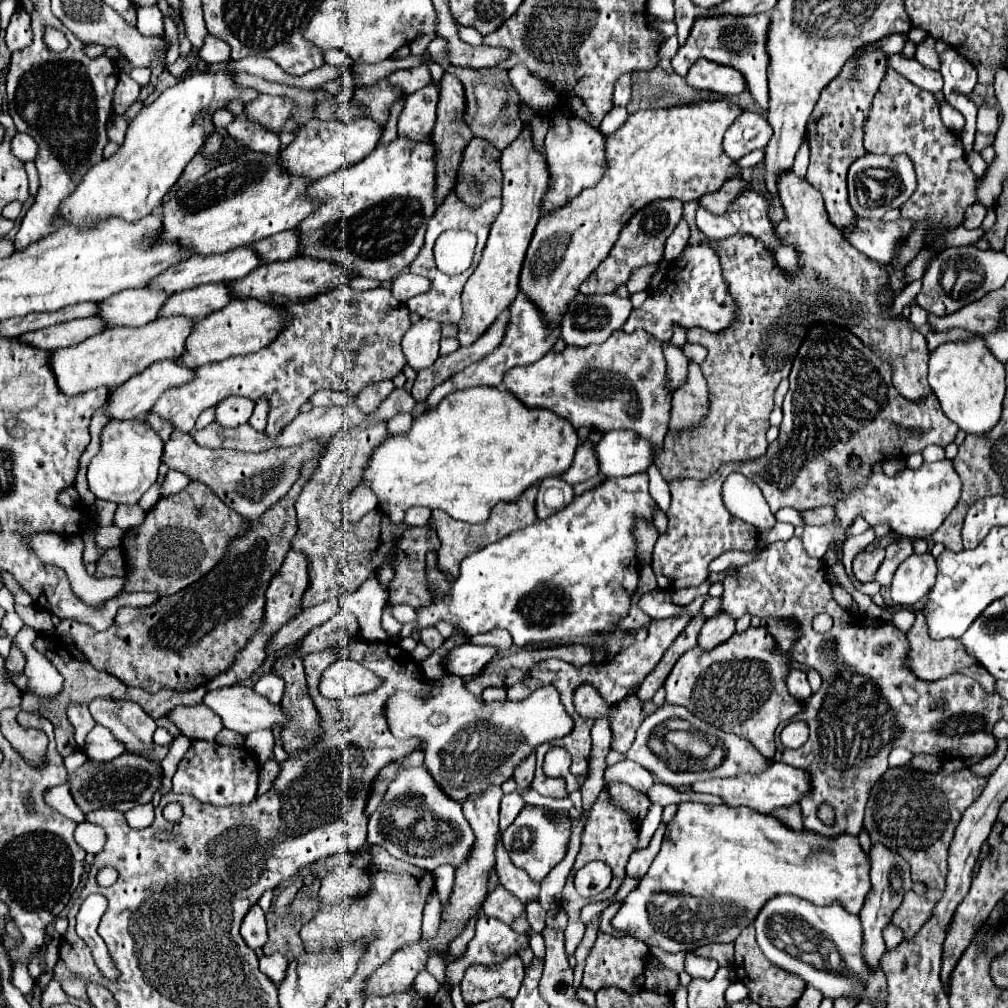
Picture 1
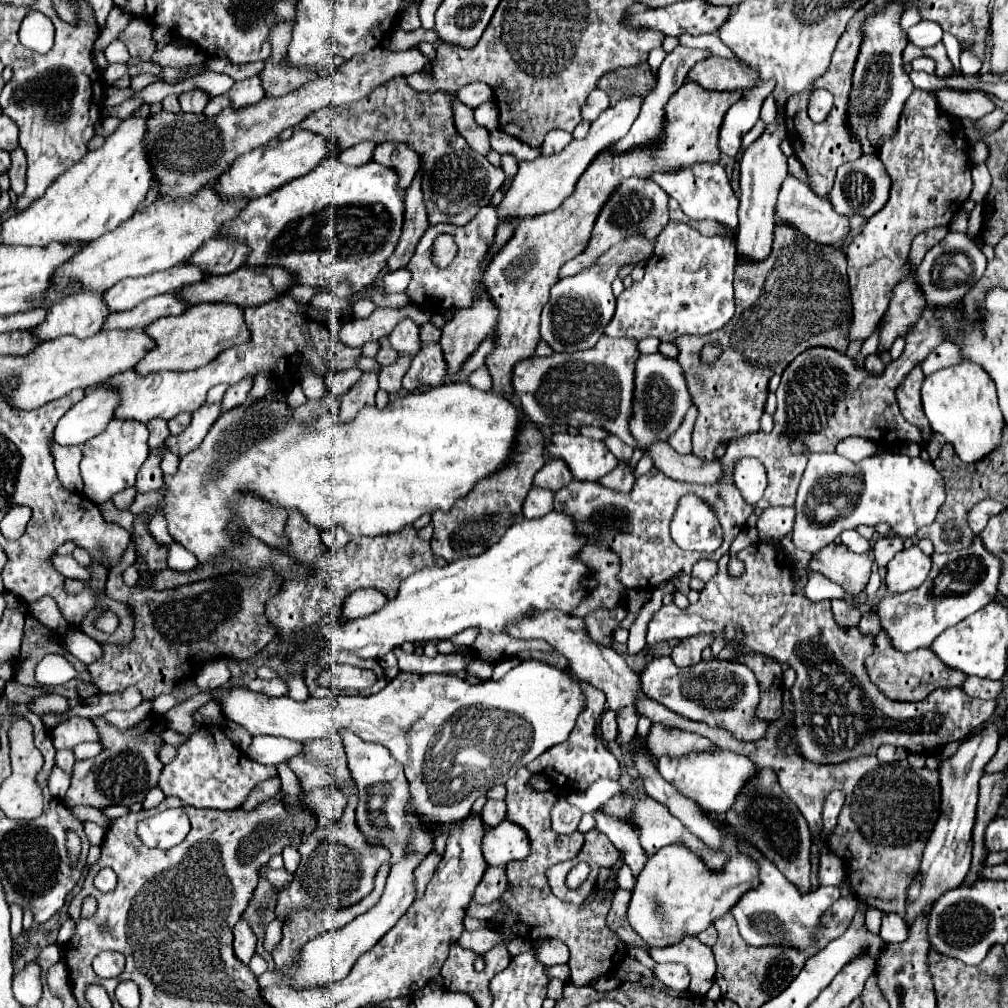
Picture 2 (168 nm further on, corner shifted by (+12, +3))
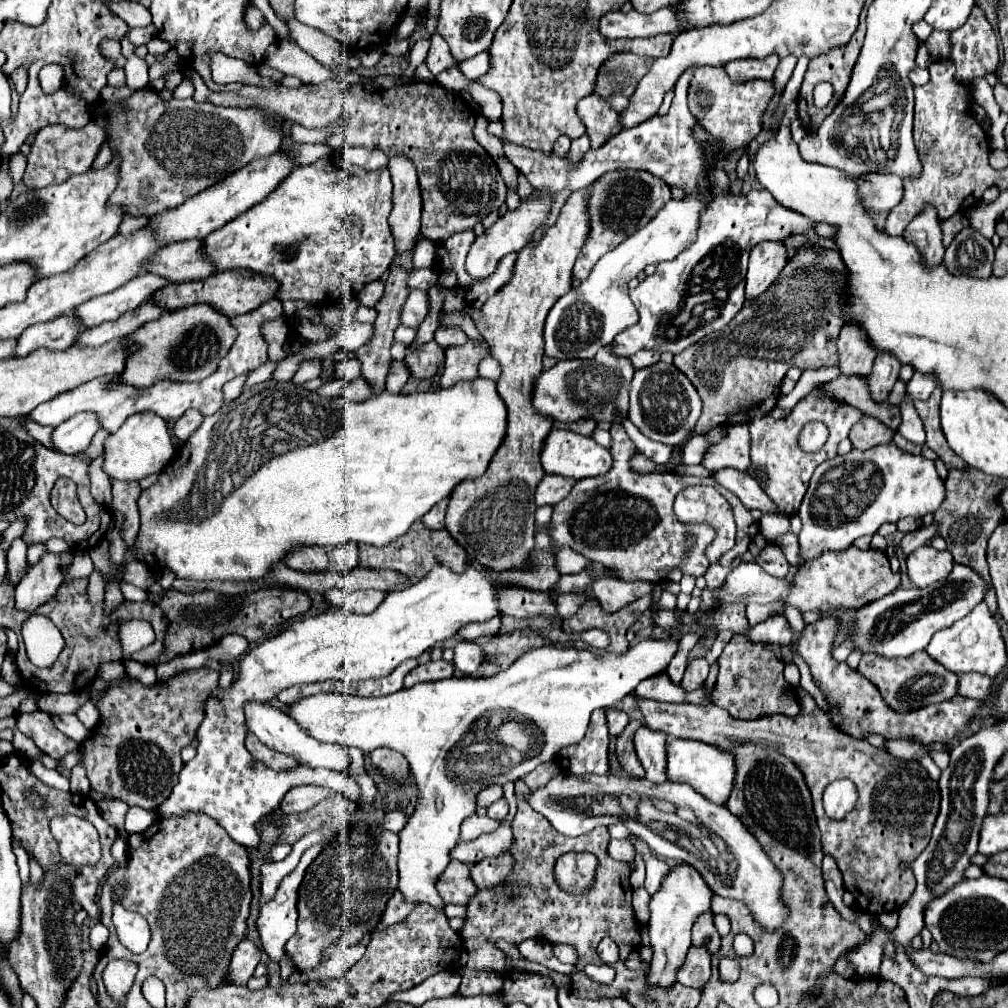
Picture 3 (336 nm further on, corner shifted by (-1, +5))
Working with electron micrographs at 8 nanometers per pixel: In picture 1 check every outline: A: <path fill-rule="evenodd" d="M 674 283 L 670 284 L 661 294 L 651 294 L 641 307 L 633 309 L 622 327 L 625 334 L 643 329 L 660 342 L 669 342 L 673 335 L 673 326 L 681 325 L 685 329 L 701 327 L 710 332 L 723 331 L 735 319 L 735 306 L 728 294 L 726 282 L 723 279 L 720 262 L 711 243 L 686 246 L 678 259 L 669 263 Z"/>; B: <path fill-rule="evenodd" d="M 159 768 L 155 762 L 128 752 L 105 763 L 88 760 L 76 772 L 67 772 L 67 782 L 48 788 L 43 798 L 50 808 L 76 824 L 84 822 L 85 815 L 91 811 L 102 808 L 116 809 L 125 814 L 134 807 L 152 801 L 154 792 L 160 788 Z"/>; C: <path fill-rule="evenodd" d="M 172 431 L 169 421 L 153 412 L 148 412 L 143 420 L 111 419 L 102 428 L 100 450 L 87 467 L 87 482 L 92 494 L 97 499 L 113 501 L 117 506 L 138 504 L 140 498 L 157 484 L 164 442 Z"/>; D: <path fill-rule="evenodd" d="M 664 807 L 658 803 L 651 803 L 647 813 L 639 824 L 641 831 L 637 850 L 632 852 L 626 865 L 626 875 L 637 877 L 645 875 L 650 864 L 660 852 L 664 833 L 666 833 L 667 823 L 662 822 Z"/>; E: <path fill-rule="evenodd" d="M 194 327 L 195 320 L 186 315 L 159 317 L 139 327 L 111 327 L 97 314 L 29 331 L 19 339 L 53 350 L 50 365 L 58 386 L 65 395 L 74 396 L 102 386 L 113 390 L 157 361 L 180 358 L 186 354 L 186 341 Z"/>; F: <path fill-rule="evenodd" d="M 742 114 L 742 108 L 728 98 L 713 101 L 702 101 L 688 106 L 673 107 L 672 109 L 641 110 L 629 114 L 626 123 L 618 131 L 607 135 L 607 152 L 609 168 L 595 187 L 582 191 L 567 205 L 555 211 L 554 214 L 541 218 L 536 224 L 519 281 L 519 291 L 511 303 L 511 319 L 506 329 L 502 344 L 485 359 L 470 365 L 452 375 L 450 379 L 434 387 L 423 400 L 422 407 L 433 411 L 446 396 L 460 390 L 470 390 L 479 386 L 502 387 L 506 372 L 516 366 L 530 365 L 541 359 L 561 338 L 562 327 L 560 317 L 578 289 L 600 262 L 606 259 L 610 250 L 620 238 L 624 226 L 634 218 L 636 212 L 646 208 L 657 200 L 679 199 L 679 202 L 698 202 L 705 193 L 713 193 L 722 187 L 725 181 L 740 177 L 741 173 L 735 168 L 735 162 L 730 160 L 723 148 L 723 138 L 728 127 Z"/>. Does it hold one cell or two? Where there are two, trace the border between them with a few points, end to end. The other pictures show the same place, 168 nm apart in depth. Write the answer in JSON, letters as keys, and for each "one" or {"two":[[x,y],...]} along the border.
{"A":"one","B":{"two":[[67,782],[69,793],[75,805],[84,815]]},"C":{"two":[[143,420],[153,428],[163,442]]},"D":{"two":[[661,821],[647,842],[647,845],[637,849]]},"E":{"two":[[107,328],[74,345],[53,350]]},"F":{"two":[[519,290],[521,289],[530,298],[550,323],[554,325],[559,322]]}}

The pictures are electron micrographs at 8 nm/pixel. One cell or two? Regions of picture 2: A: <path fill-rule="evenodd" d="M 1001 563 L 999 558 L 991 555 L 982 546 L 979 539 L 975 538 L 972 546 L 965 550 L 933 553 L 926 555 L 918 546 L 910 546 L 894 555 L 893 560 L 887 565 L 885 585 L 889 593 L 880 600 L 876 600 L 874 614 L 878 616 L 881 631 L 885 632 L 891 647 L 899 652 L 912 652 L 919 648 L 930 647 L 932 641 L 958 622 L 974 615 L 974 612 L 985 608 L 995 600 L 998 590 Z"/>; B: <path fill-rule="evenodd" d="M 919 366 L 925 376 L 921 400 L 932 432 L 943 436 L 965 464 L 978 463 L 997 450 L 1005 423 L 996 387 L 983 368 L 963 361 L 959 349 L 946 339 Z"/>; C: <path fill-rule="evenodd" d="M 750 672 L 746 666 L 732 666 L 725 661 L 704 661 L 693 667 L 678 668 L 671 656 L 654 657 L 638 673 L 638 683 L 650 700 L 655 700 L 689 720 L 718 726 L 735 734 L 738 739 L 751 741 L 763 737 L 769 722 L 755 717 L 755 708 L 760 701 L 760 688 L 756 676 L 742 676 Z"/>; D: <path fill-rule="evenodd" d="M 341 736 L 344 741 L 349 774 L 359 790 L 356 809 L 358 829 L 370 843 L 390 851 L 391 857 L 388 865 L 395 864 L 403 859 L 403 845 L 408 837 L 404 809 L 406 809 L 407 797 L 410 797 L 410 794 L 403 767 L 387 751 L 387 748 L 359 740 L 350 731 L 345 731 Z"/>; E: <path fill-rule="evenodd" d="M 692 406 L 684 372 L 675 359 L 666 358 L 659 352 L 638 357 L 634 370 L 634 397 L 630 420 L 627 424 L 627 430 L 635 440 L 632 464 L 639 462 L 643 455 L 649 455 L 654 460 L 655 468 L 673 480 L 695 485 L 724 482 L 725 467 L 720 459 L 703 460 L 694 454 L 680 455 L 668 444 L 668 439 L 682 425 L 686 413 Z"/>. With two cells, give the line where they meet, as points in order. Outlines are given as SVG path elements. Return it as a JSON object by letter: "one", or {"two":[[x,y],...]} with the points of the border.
{"A":{"two":[[931,556],[930,570],[924,581],[914,589],[899,593],[889,593]]},"B":{"two":[[962,360],[943,368],[925,377]]},"C":"one","D":"one","E":{"two":[[667,442],[657,441],[651,443],[642,451],[643,454]]}}

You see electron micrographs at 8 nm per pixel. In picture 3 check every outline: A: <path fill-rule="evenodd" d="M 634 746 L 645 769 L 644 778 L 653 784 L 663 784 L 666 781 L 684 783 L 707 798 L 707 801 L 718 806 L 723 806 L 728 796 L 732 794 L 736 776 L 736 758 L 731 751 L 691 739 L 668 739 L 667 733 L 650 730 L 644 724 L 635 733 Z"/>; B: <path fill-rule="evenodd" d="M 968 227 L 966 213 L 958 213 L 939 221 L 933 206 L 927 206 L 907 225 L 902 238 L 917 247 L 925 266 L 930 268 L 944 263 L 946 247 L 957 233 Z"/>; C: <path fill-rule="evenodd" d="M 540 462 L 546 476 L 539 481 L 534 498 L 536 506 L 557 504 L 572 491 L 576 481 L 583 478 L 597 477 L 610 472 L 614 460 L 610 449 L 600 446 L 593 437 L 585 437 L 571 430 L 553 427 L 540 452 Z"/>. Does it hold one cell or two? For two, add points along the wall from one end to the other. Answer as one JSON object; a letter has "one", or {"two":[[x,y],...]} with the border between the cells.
{"A":{"two":[[668,739],[665,751],[666,778],[668,780]]},"B":{"two":[[940,221],[941,243],[945,247]]},"C":{"two":[[546,474],[557,473],[573,477],[576,480]]}}

